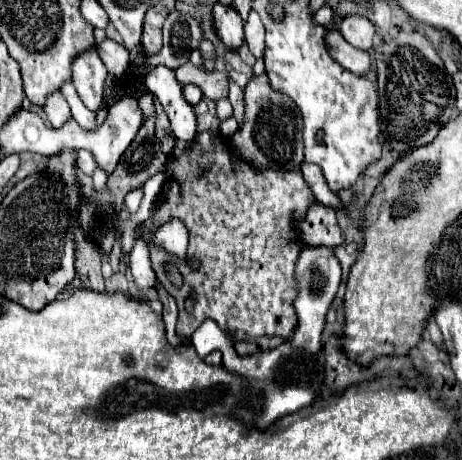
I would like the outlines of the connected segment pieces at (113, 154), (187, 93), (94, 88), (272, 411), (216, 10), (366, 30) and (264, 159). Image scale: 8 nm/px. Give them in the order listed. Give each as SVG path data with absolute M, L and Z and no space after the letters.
M125 96L119 102L111 104L103 126L97 132L93 132L89 148L95 154L97 164L107 174L111 174L111 170L115 170L115 166L119 164L119 158L141 128L141 122L143 114L135 98Z
M187 84L187 86L183 88L183 96L185 96L185 100L187 100L189 104L195 106L195 104L199 104L199 100L203 98L203 92L201 92L199 86L189 86L189 84Z
M95 46L71 62L71 74L73 74L71 82L83 104L89 110L97 112L103 102L103 82L108 71L99 58Z
M303 246L297 264L295 264L295 280L297 280L297 298L295 298L295 312L297 312L297 328L289 336L285 344L271 352L257 352L253 356L239 356L233 350L229 334L221 332L219 326L211 320L207 320L201 328L195 330L191 336L191 344L207 356L213 350L221 350L223 354L223 366L231 372L237 372L249 380L249 384L257 384L257 390L265 394L263 412L259 416L253 416L251 412L243 410L243 414L237 414L243 418L245 424L255 422L257 428L267 428L277 418L285 414L293 414L305 406L309 406L321 392L323 378L325 378L325 358L321 354L321 334L325 328L325 316L331 308L331 302L337 294L337 288L341 284L341 264L335 258L331 248L325 246Z
M215 4L213 6L213 22L219 38L229 48L239 48L243 44L243 20L239 12L235 12L231 6Z
M345 16L339 24L339 32L345 36L345 40L361 50L371 50L373 42L375 42L375 26L369 18L365 16Z
M267 74L253 76L245 86L245 124L231 138L233 152L255 168L275 168L275 170L297 170L303 162L303 134L301 134L301 114L295 102L275 92L269 86Z

